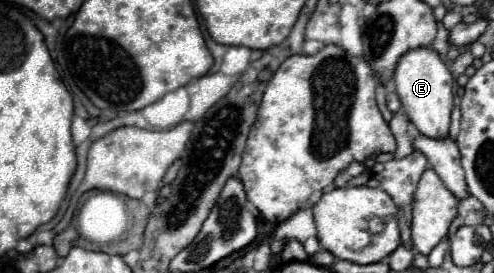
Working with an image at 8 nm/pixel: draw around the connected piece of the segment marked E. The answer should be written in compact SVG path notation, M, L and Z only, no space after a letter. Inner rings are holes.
M421 46L405 52L397 62L393 86L409 120L421 134L429 138L445 138L449 134L449 120L453 110L453 76L437 50L431 46Z

